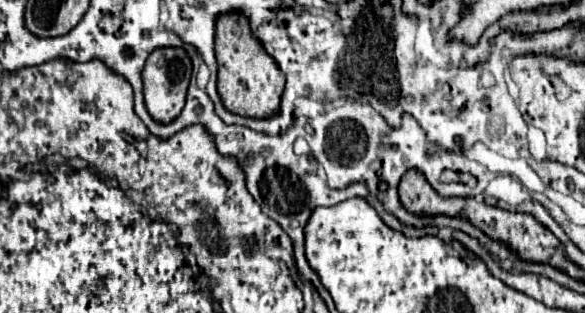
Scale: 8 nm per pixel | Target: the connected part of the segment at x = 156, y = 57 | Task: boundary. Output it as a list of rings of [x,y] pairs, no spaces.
[[[159,47],[147,57],[143,69],[143,95],[145,105],[155,121],[169,123],[181,113],[185,105],[189,77],[191,77],[191,59],[183,47]]]

